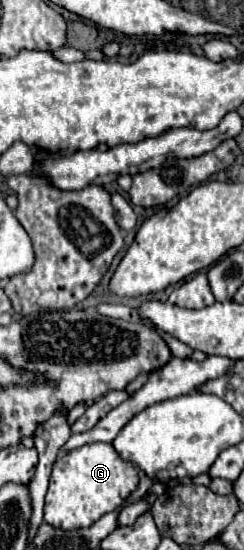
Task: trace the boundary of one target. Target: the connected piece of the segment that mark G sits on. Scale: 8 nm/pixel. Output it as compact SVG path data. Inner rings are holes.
M90 443L62 453L52 469L44 521L64 531L90 527L104 513L120 507L124 499L138 487L138 481L138 467L134 467L134 463L126 463L118 451L114 451L112 443Z

